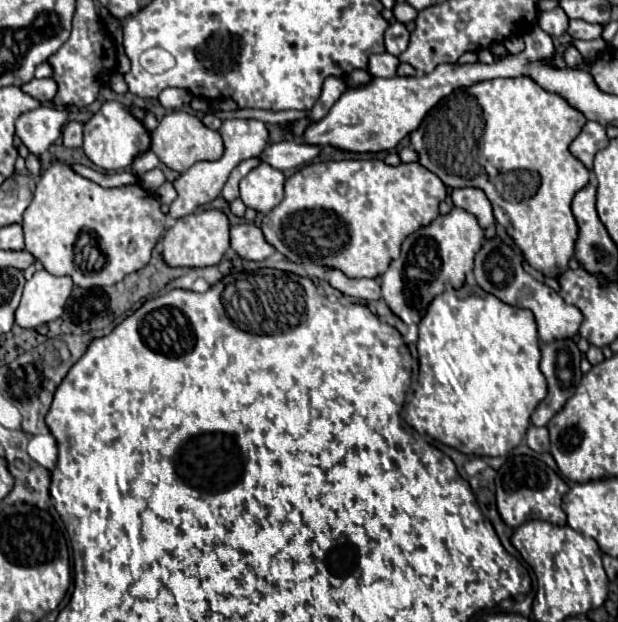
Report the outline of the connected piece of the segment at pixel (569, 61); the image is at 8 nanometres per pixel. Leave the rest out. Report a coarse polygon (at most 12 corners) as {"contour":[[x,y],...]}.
{"contour":[[575,47],[563,51],[567,67],[577,67],[583,63],[581,53]]}

